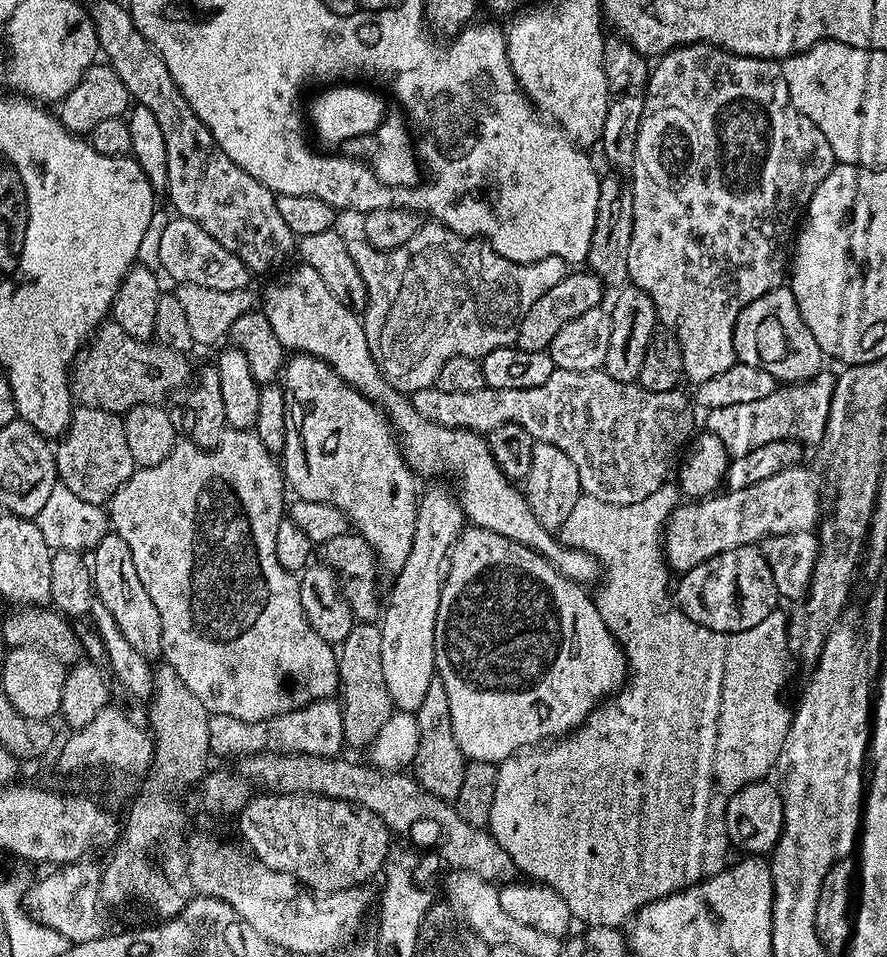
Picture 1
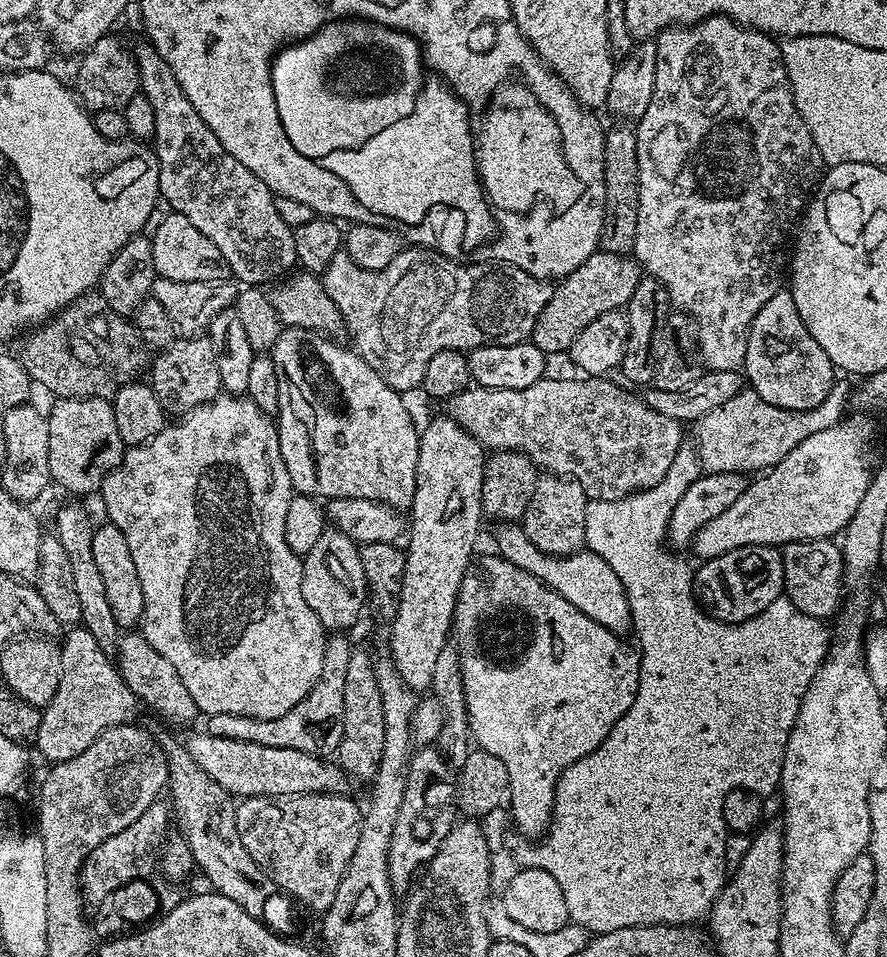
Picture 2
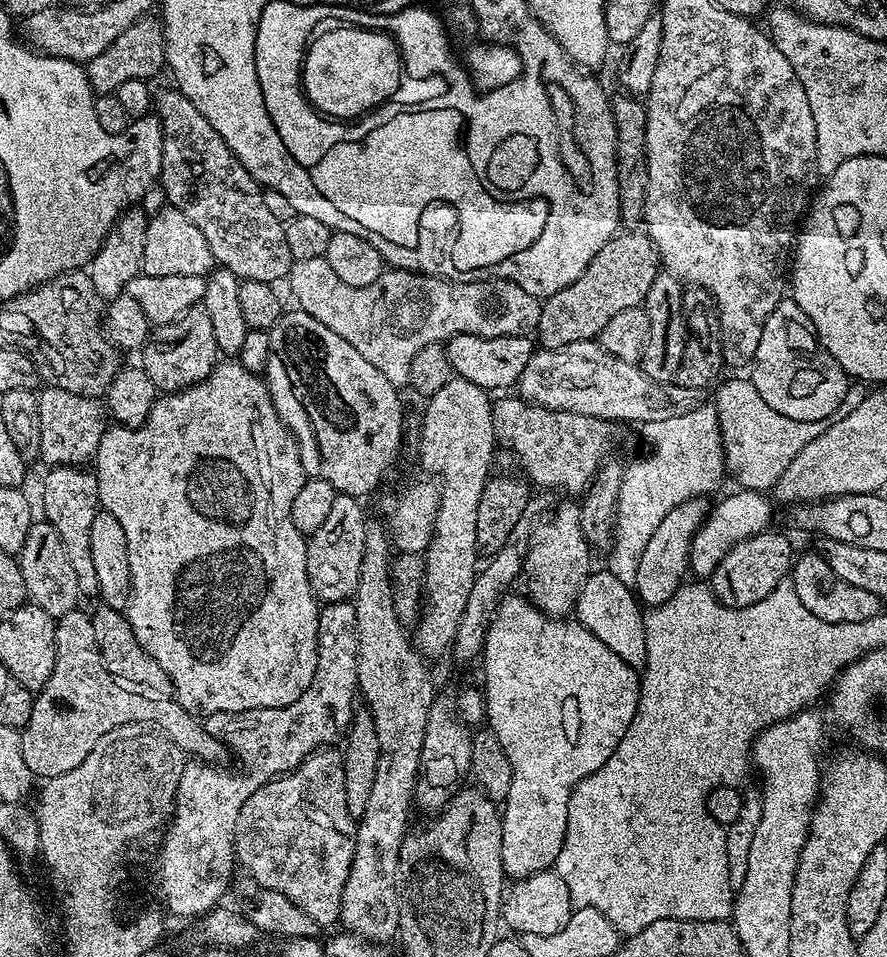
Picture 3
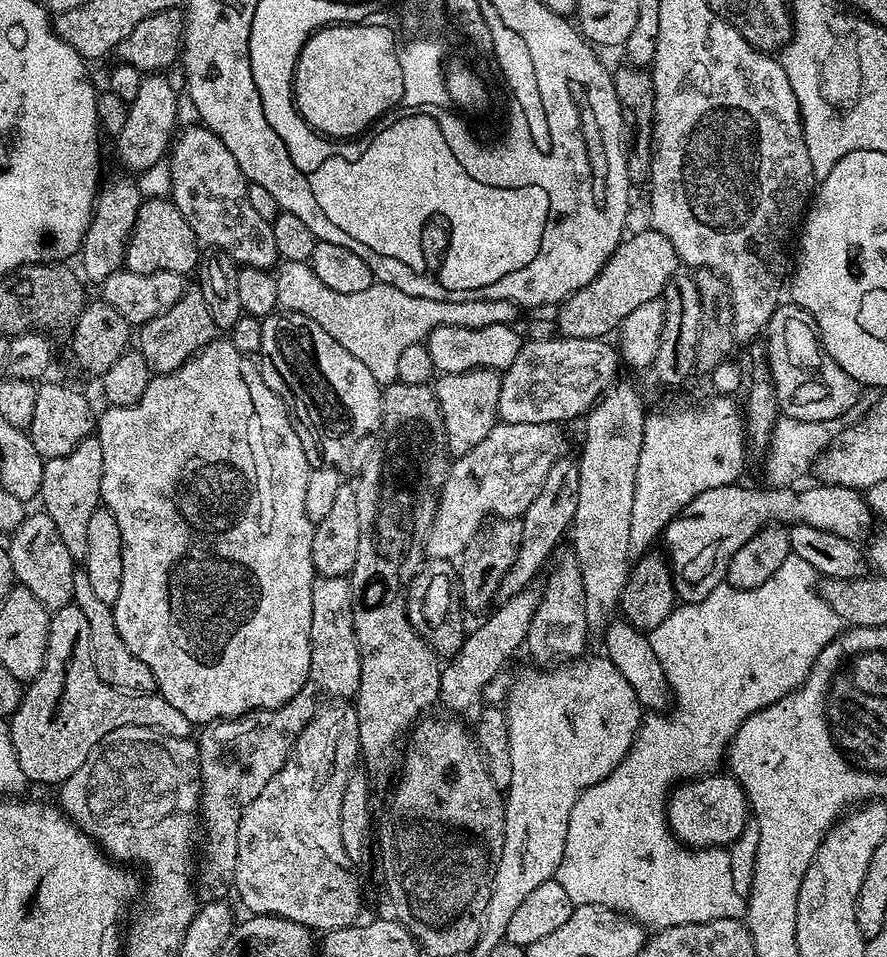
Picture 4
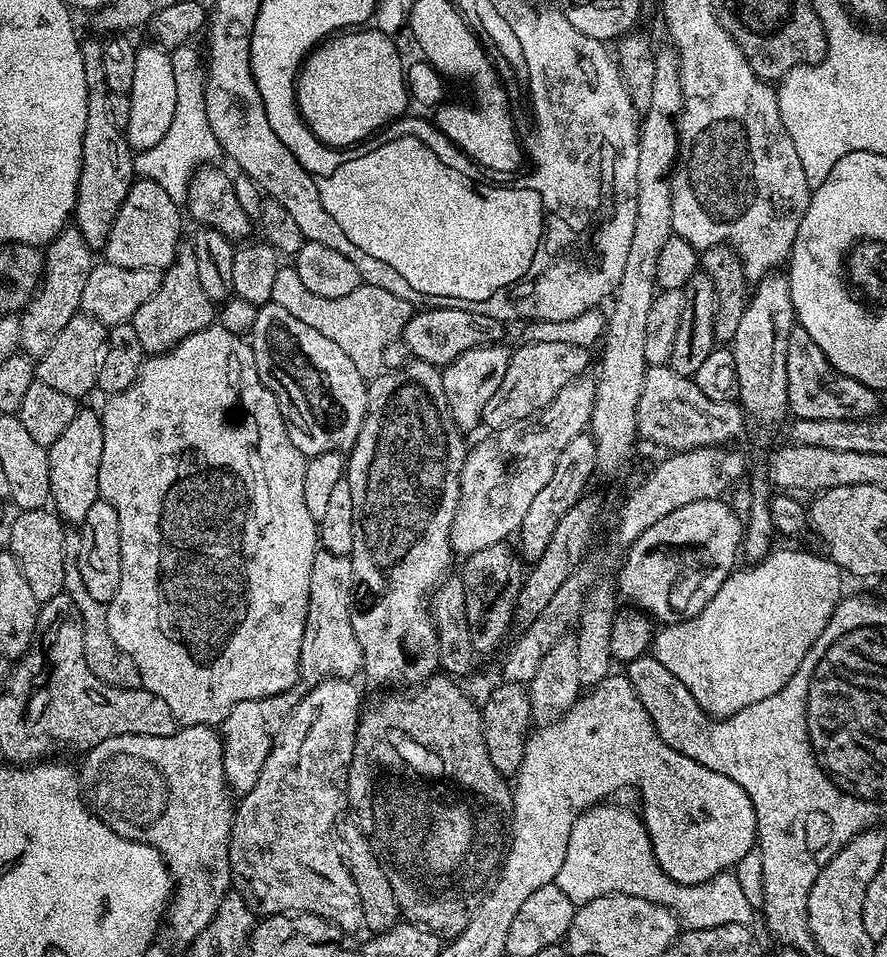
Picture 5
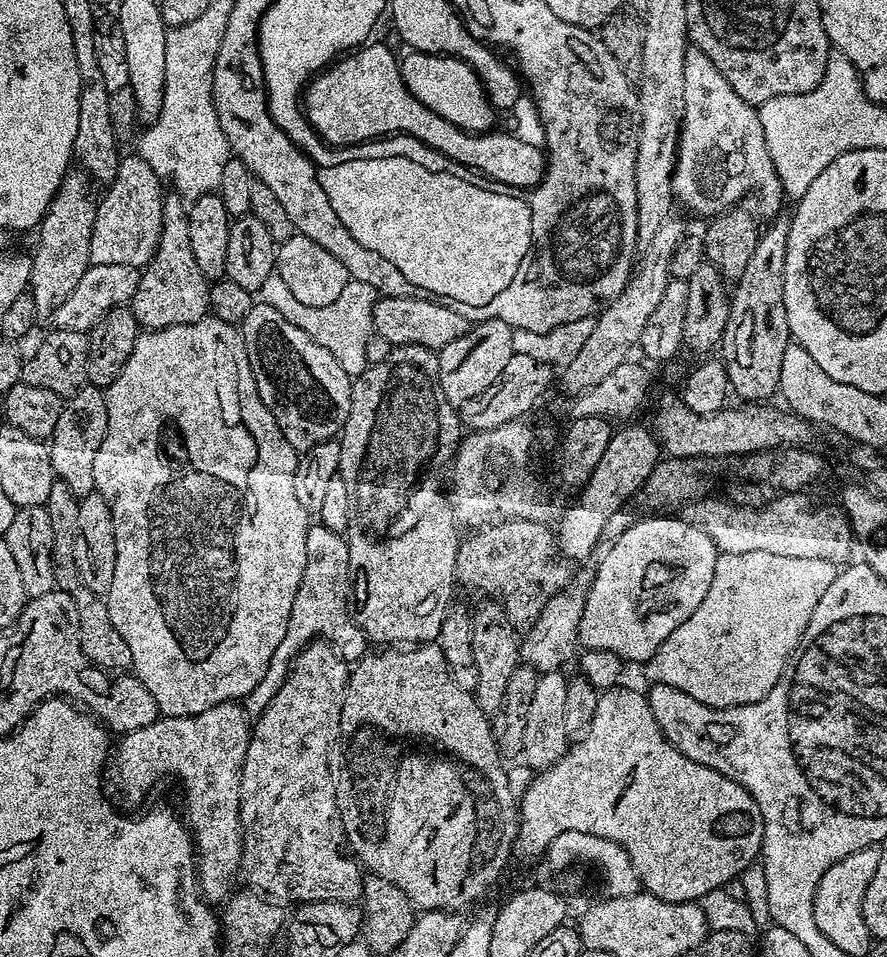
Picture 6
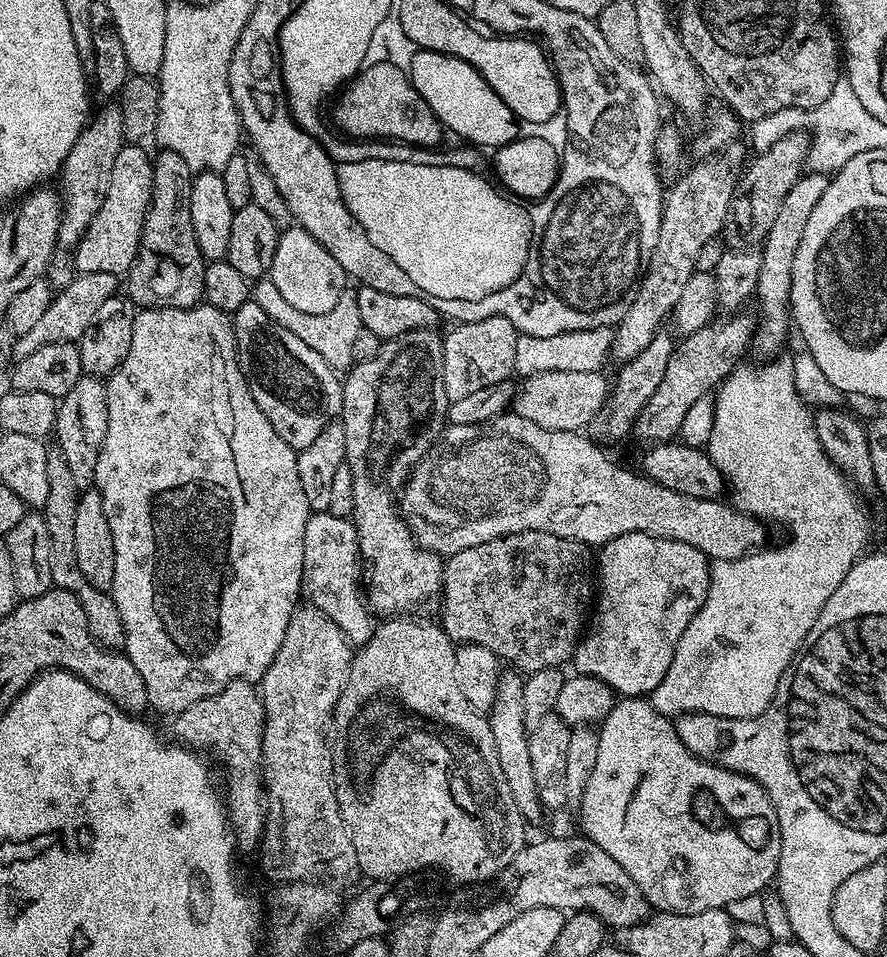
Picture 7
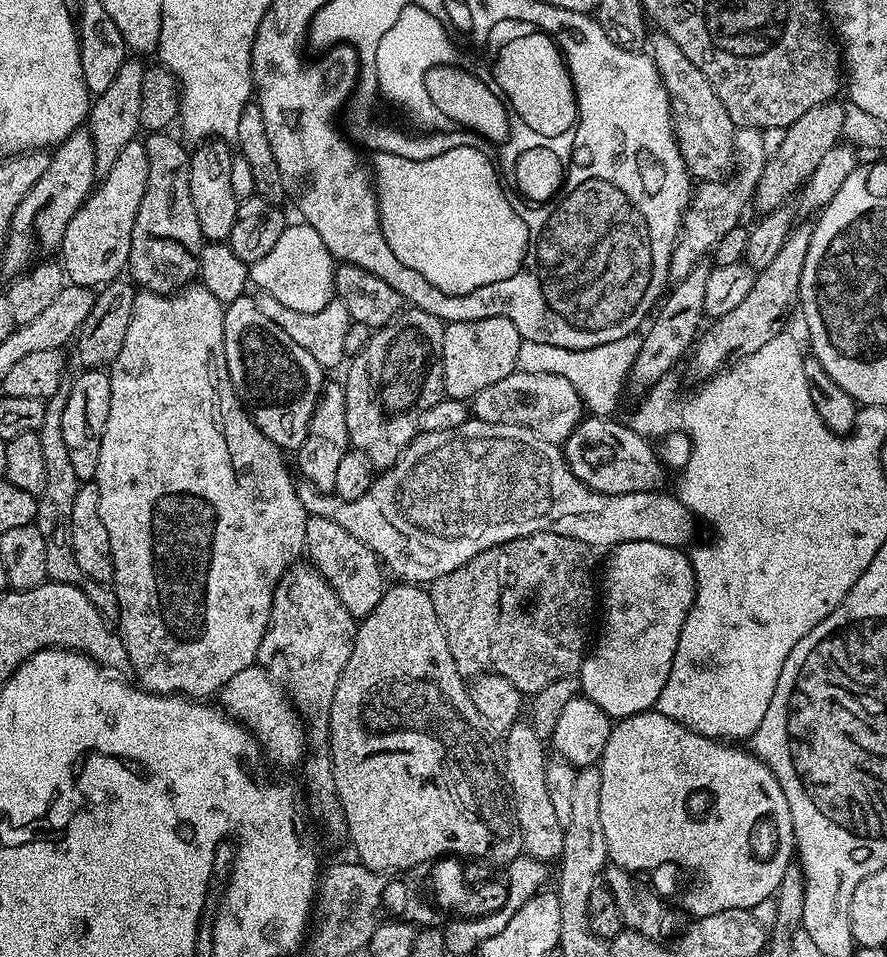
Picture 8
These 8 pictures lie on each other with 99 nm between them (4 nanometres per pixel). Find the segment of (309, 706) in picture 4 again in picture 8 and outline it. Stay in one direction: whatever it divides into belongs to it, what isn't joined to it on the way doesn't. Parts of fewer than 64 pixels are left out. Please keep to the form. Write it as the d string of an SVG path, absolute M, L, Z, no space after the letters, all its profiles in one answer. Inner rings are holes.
M309 515L304 546L312 567L322 574L322 578L326 578L326 582L332 587L334 594L338 594L342 606L346 606L351 616L366 617L370 610L374 610L374 606L378 606L386 591L385 569L379 558L366 545L358 542L358 538L350 534L350 530L342 530L342 526L338 526L338 522L330 518Z

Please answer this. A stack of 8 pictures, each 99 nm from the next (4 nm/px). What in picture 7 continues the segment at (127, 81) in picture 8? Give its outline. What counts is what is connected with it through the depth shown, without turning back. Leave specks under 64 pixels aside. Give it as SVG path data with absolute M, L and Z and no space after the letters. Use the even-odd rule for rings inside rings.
M108 102L105 104L108 105L97 116L95 113L85 123L58 173L58 181L60 180L58 191L62 197L62 207L58 222L56 249L50 258L46 273L48 283L56 290L64 288L70 283L76 272L74 255L76 247L86 234L90 222L94 222L94 214L98 214L98 210L102 210L106 190L110 190L114 158L118 158L118 150L122 150L126 143L122 134L122 110L119 103Z

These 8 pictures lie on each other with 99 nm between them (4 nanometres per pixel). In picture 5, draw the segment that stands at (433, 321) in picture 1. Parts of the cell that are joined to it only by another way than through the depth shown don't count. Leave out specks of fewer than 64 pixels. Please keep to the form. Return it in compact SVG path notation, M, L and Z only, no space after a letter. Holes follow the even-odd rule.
M292 266L280 267L278 275L274 277L274 294L271 303L282 306L282 310L294 314L294 318L299 318L300 321L306 322L306 326L318 330L318 334L330 338L330 342L337 344L348 355L350 362L354 362L354 366L358 369L358 374L362 374L365 381L368 382L385 372L383 355L386 346L403 337L406 322L414 311L414 305L409 300L398 298L398 294L390 294L390 290L382 290L378 286L363 282L354 290L350 290L350 294L342 294L342 298L322 298L322 294L314 294L310 290L306 290L302 278L298 278L295 267Z

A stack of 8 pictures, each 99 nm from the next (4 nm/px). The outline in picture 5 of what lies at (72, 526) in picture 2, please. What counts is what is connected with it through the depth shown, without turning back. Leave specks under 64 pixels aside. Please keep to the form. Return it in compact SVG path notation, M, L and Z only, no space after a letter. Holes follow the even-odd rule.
M81 407L66 430L62 430L58 442L47 448L50 462L50 504L61 521L68 526L84 523L90 506L100 499L98 466L102 466L102 438L106 430L100 421L99 411Z

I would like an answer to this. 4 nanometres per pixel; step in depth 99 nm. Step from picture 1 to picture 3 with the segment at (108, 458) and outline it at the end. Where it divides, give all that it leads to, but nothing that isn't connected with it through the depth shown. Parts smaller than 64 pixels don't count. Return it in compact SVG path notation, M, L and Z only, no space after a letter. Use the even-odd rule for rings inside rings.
M51 386L45 387L38 397L38 413L41 418L39 459L45 460L48 466L87 465L87 460L89 463L95 457L106 431L106 412L101 401L91 396L70 394Z

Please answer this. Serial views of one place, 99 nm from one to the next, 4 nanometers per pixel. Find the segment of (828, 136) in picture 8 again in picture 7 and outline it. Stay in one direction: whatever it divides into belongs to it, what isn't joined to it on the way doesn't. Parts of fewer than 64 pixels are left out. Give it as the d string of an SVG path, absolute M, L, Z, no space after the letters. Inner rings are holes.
M791 132L778 138L778 142L770 145L766 151L756 152L753 160L751 157L747 161L724 223L722 240L729 249L744 250L749 246L763 245L787 192L806 171L810 149L812 149L812 141L804 132Z

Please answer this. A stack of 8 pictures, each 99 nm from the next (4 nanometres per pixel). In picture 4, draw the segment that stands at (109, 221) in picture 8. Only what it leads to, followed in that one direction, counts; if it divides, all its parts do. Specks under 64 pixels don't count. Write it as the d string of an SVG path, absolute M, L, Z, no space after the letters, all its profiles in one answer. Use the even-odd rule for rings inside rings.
M162 196L153 200L145 199L128 239L124 268L134 274L154 274L158 270L191 274L197 271L201 260L202 245L196 239L194 230L190 230L190 222L182 218L178 206Z

